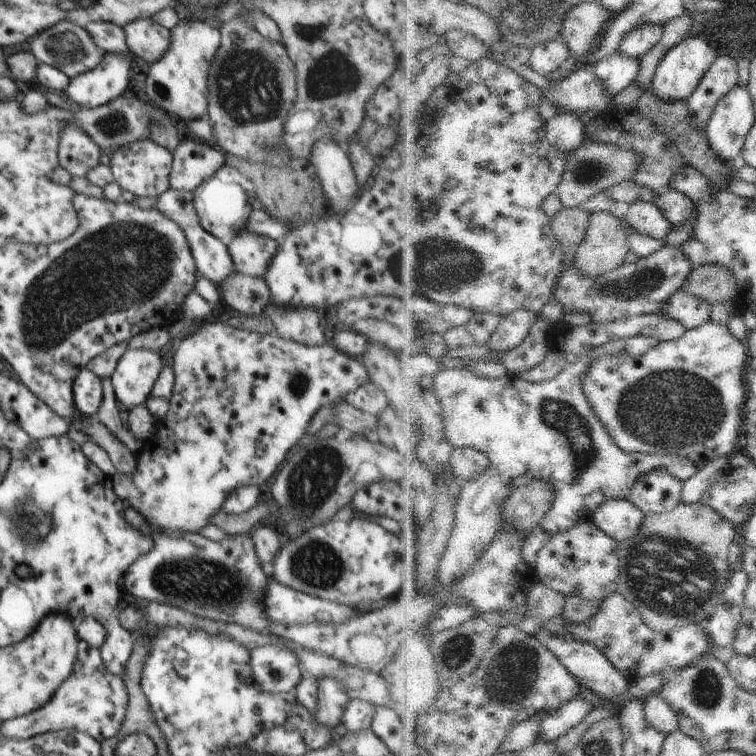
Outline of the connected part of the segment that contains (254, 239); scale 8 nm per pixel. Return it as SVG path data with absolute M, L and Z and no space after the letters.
M242 228L232 240L226 242L226 248L234 262L235 271L263 278L270 260L278 250L278 242Z

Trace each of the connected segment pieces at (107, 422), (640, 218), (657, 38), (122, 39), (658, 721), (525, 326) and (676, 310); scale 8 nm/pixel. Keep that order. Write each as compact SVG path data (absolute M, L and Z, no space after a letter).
M110 377L101 380L103 387L103 402L98 410L96 418L120 440L130 450L130 452L138 453L142 448L143 441L138 440L136 436L132 436L132 432L124 428L122 418L120 418L120 405L115 398L112 382Z
M654 201L634 203L625 221L638 232L658 240L666 240L673 233L674 224L670 222L670 218L666 218L665 212Z
M644 24L626 36L621 50L626 52L626 56L644 58L665 38L665 30L666 26L662 24Z
M105 21L90 22L85 29L90 32L92 42L105 54L130 54L125 31L116 24Z
M659 692L652 694L645 701L645 717L649 726L659 732L672 734L680 730L680 718L674 708L666 702L666 698Z
M520 310L503 318L500 329L489 343L491 350L510 353L519 348L530 338L532 328L540 320L540 313L531 310Z
M684 288L670 300L668 308L662 314L682 322L686 328L693 330L711 322L712 310L714 310L712 307L712 302L702 300Z

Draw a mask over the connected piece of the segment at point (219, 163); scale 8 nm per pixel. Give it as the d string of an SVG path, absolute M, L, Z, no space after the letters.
M183 137L172 154L169 184L175 190L186 190L190 193L226 164L224 151L214 144L192 138Z

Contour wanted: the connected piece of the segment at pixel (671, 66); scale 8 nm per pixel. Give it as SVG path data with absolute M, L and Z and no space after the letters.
M701 36L686 37L664 58L658 68L653 90L657 98L668 102L690 99L694 92L701 86L702 80L709 74L710 68L714 66L719 58L718 52Z

